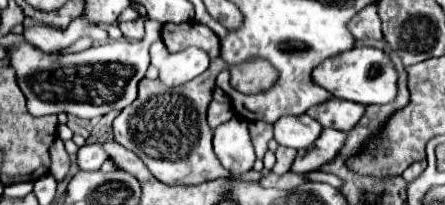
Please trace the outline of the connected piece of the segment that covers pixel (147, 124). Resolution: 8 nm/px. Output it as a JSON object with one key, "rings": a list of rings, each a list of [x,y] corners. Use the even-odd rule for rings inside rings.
{"rings":[[[190,20],[184,24],[164,24],[162,40],[168,52],[182,52],[190,46],[202,48],[210,56],[210,68],[182,86],[164,86],[160,80],[140,80],[138,98],[126,106],[114,120],[114,140],[134,152],[148,170],[164,184],[202,184],[228,176],[212,150],[212,128],[206,120],[208,104],[212,102],[214,80],[222,72],[220,38],[204,24]]]}

